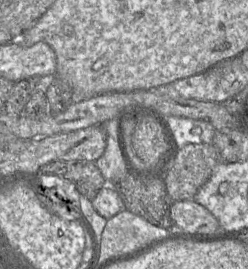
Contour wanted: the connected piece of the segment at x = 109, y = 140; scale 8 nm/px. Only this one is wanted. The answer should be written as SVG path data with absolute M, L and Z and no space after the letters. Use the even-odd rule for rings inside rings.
M115 119L105 122L103 125L106 133L106 149L103 155L95 161L109 186L117 186L127 176L124 161L120 149L120 139Z

